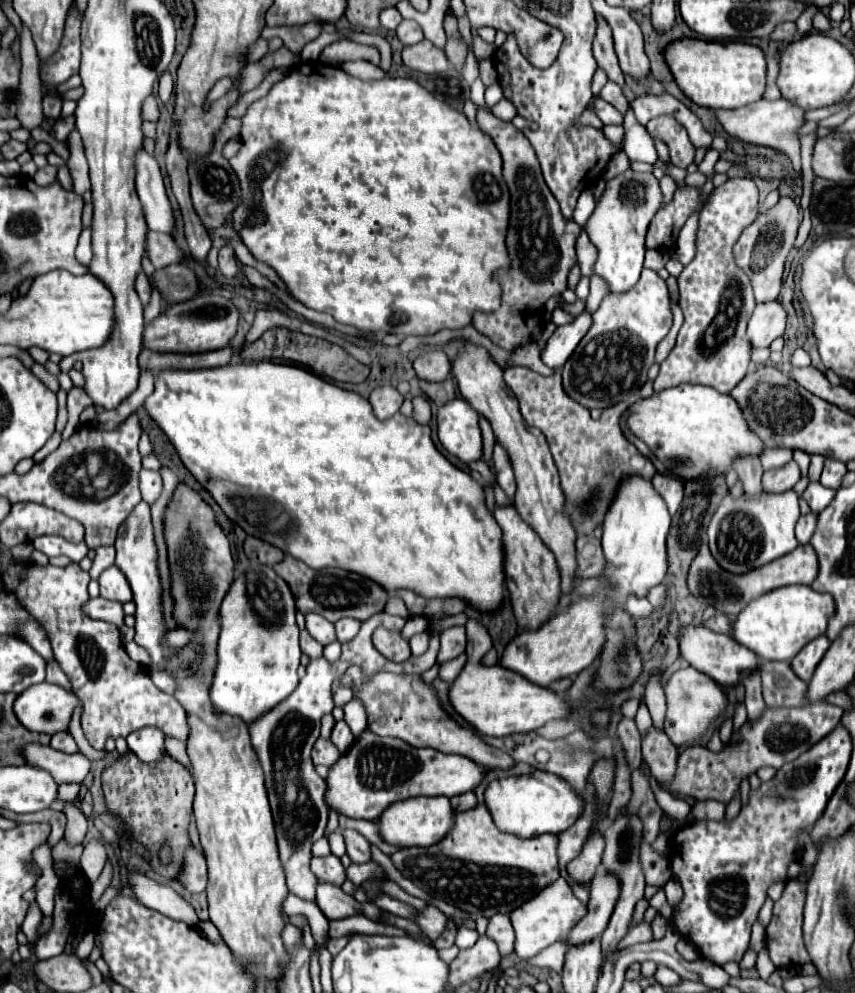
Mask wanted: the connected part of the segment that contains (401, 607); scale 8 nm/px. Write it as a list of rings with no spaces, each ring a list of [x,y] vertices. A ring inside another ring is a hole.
[[[394,598],[392,600],[388,600],[385,609],[385,612],[405,618],[406,620],[410,616],[404,602],[399,598]]]

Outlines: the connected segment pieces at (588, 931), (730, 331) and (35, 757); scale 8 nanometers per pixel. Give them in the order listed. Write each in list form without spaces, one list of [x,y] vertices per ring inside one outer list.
[[[599,871],[589,885],[587,917],[583,917],[583,921],[579,921],[575,929],[571,929],[567,943],[579,945],[599,937],[607,929],[617,899],[619,899],[619,881],[615,881],[615,877],[611,877],[607,871]]]
[[[733,177],[717,187],[699,215],[697,255],[679,275],[679,307],[685,323],[677,345],[661,363],[655,379],[655,391],[677,387],[681,383],[709,385],[719,393],[729,393],[749,371],[751,341],[747,341],[747,321],[755,309],[751,279],[735,265],[733,245],[739,233],[757,217],[759,191],[753,179]]]
[[[27,745],[27,749],[23,749],[23,757],[29,765],[35,765],[51,773],[51,777],[59,785],[81,783],[91,769],[91,761],[83,753],[67,755],[63,751],[55,751],[49,745]]]

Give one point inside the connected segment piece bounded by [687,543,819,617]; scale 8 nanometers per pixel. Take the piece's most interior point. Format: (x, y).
(729, 593)

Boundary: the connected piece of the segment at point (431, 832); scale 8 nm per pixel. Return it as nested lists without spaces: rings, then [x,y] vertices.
[[[415,797],[411,801],[395,801],[389,805],[379,821],[383,841],[395,847],[429,847],[441,841],[453,825],[453,809],[447,797]]]

